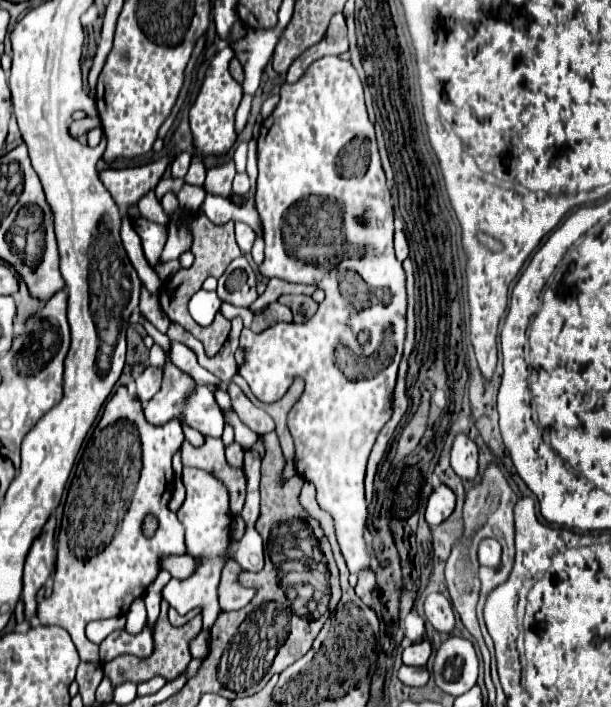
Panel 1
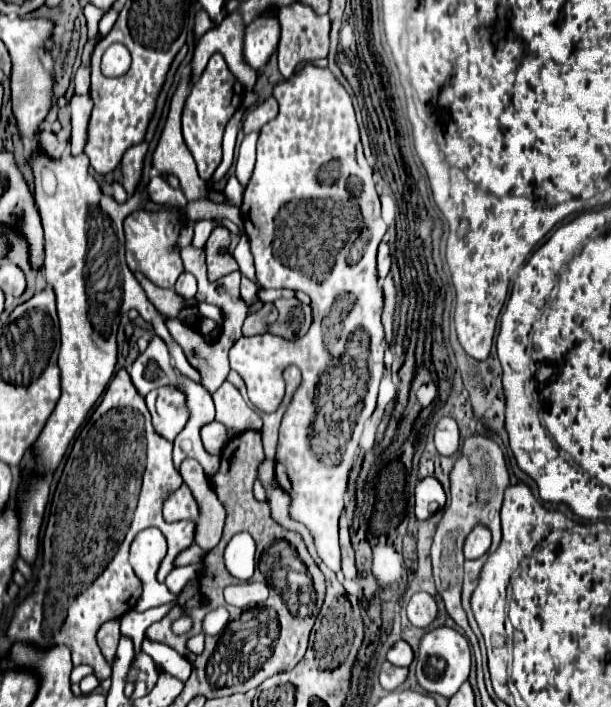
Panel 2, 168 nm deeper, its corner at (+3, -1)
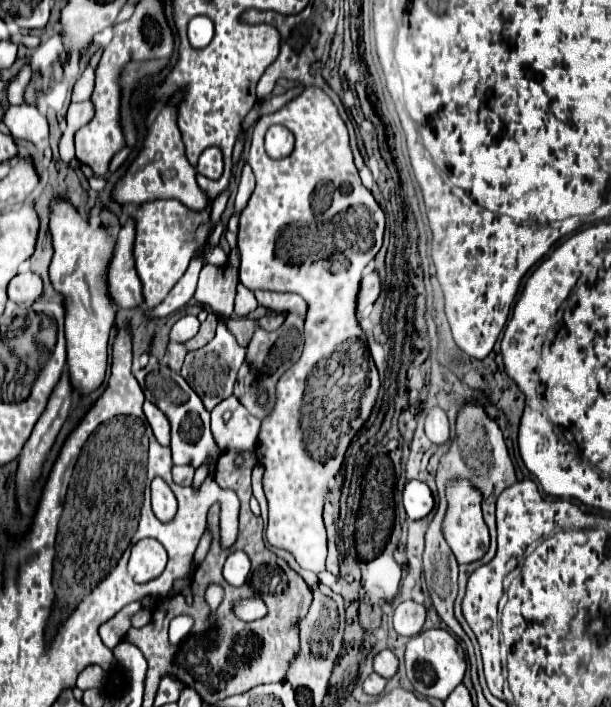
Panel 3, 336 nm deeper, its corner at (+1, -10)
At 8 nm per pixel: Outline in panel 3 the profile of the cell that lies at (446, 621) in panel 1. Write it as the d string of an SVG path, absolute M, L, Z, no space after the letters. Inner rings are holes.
M406 600L402 604L396 606L394 616L392 616L392 624L394 630L400 636L416 636L420 634L422 626L426 620L426 608L422 604L416 604L412 600Z

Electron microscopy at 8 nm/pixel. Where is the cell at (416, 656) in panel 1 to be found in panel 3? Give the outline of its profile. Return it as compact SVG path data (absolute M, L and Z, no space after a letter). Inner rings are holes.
M390 650L378 652L378 654L374 656L372 664L374 664L374 672L380 674L380 676L384 676L384 678L394 676L396 670L398 670L398 658L396 658Z

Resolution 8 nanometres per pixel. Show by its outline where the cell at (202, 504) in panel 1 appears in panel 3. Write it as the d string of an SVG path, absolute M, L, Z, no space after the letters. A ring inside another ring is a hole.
M154 478L150 488L152 488L152 512L154 512L154 516L158 516L162 522L172 520L176 514L178 502L176 502L172 490L168 488L168 484L162 478Z

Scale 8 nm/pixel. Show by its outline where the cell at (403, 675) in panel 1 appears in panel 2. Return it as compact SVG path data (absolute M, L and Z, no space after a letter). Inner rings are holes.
M386 661L382 665L382 671L380 671L380 685L386 691L394 691L406 681L406 677L408 677L408 669L406 667L396 667L396 665Z

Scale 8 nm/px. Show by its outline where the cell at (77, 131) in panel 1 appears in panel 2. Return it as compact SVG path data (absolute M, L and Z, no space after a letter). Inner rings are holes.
M46 125L46 127L42 129L42 133L40 133L40 145L42 145L42 149L44 149L50 157L60 157L68 143L60 141L58 135L52 131L52 127Z

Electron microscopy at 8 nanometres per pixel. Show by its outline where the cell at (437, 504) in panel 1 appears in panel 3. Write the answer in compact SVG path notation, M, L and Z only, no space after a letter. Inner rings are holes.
M408 480L402 490L402 504L410 520L420 520L432 510L434 498L430 488L424 482Z

